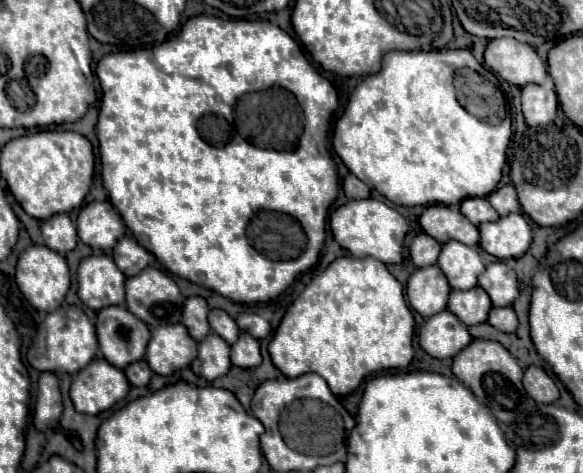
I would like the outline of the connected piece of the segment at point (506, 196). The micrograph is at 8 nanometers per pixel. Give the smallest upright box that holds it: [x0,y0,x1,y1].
[488,185,520,217]

